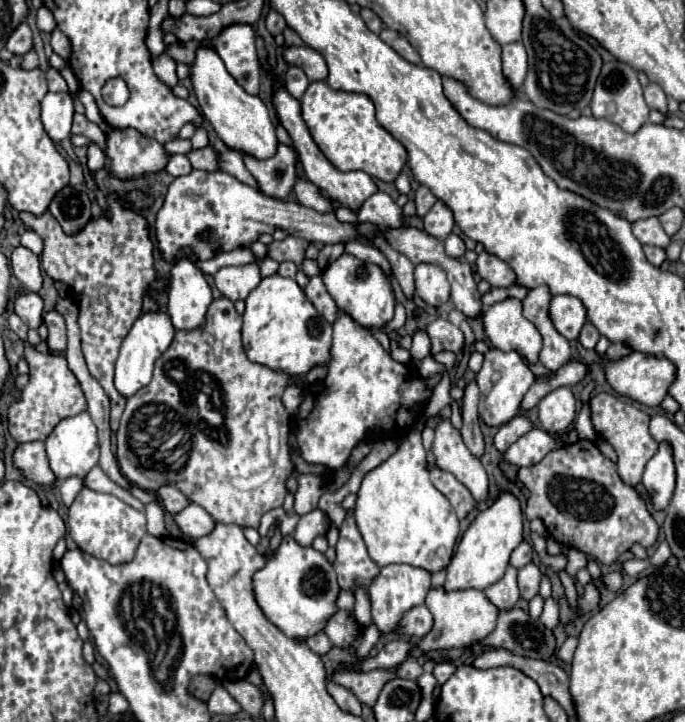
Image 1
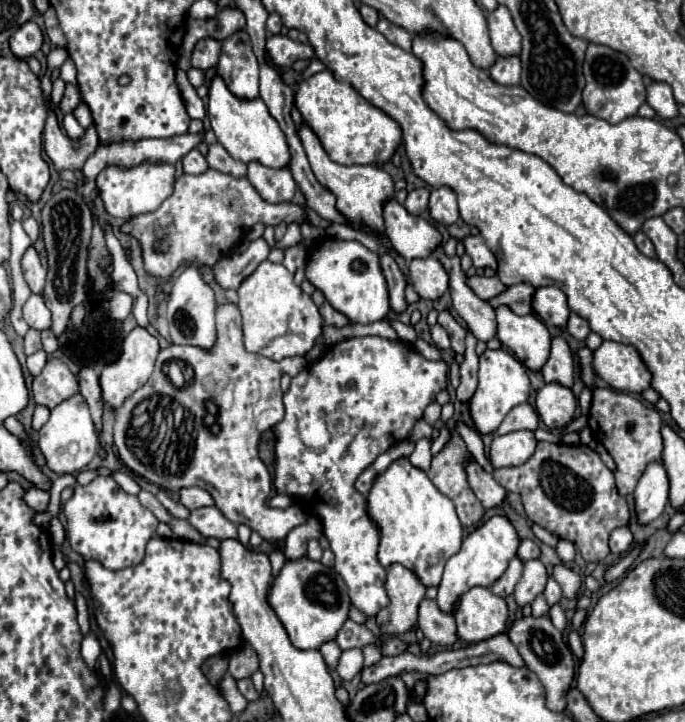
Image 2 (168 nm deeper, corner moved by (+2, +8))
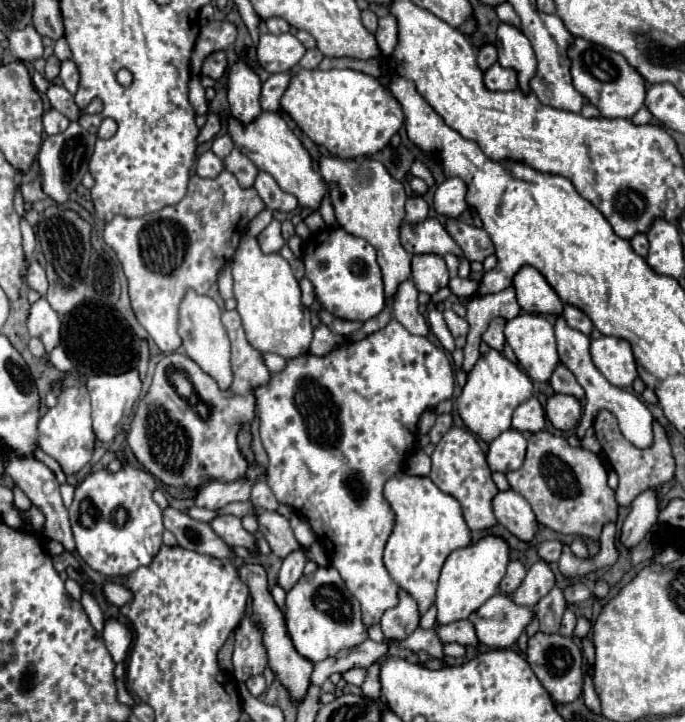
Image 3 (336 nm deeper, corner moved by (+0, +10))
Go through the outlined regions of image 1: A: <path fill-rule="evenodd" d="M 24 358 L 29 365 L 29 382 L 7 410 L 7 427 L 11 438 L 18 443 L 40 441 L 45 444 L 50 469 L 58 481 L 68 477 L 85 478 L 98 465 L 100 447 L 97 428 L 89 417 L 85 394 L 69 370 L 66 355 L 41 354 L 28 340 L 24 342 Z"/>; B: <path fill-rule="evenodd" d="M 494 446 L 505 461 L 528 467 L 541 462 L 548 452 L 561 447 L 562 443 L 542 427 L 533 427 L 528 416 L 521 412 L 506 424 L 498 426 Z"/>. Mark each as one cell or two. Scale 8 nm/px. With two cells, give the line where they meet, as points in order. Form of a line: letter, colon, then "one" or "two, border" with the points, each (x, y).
A: two, border (86, 411), (83, 410), (75, 415), (65, 417), (48, 434), (44, 443)
B: two, border (532, 426), (517, 439), (501, 454)

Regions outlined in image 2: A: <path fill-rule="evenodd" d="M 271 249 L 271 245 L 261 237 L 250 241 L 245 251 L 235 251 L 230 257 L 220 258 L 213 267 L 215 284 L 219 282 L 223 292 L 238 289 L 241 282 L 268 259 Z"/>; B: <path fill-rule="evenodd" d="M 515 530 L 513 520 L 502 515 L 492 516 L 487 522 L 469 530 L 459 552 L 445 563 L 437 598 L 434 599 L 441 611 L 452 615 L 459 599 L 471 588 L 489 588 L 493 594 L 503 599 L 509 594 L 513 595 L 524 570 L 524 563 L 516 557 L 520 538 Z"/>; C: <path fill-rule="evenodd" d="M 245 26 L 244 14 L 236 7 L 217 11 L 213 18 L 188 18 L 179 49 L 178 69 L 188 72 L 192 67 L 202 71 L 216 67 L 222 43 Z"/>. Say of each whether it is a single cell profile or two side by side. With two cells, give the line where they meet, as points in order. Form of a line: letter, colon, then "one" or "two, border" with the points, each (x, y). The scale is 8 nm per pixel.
A: one
B: two, border (515, 557), (508, 562), (504, 572), (490, 586), (491, 588)
C: two, border (222, 42), (212, 37), (202, 38), (191, 50), (190, 64), (192, 66)

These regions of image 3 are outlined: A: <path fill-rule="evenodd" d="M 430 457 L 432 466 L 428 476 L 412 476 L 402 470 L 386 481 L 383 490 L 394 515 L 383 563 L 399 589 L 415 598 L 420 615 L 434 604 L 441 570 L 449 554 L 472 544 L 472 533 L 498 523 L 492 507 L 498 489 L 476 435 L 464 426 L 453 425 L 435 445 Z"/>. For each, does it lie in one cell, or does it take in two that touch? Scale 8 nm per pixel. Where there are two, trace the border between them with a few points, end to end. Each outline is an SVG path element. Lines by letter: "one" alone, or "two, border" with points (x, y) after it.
A: two, border (427, 477), (442, 491), (452, 495), (457, 500), (464, 522), (472, 532)

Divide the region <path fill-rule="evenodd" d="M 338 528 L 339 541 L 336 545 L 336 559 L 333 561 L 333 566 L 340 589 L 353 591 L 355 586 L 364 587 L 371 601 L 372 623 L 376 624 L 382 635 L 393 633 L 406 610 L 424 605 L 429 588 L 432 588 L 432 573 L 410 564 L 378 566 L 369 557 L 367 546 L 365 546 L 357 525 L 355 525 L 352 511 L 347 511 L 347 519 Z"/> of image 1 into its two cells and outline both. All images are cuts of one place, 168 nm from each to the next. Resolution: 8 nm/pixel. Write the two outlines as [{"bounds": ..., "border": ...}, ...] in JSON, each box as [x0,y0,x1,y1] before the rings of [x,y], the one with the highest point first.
[{"bounds":[334,511,380,591],"border":[[[347,511],[347,519],[338,527],[339,541],[336,545],[334,570],[340,589],[353,591],[355,586],[369,587],[380,572],[380,566],[369,557],[352,511]]]},{"bounds":[366,564,432,635],"border":[[[388,564],[380,567],[379,574],[373,578],[366,591],[371,601],[372,623],[376,624],[382,635],[394,632],[406,610],[424,605],[429,588],[432,588],[431,576],[429,571],[410,564]]]}]

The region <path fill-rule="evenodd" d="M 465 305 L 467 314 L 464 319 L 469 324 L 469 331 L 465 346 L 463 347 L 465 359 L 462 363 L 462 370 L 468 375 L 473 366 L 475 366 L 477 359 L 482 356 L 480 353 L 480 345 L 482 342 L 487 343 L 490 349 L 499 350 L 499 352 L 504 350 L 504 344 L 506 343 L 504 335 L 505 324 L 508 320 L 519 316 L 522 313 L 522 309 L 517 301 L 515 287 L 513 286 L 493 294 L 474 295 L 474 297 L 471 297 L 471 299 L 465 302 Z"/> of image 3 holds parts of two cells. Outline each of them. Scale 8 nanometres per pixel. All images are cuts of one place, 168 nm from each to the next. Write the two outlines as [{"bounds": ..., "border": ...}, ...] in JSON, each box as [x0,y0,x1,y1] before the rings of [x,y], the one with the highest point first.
[{"bounds":[462,286,522,374],"border":[[[510,286],[487,295],[474,295],[465,302],[467,314],[465,320],[469,324],[466,343],[463,347],[464,360],[462,370],[465,374],[471,372],[473,366],[480,358],[480,345],[482,334],[486,331],[489,323],[497,317],[505,317],[511,320],[522,313],[521,305],[517,301],[515,287]]]},{"bounds":[482,317,508,352],"border":[[[497,317],[489,323],[486,331],[482,334],[482,342],[487,343],[490,349],[499,350],[499,352],[504,350],[506,322],[508,322],[508,319],[505,319],[505,317]]]}]

